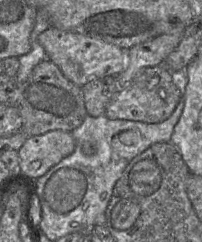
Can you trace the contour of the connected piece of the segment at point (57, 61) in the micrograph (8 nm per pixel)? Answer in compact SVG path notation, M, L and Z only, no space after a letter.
M49 27L38 36L38 42L51 60L74 84L82 87L89 81L117 76L126 68L126 51L118 46L79 33Z

